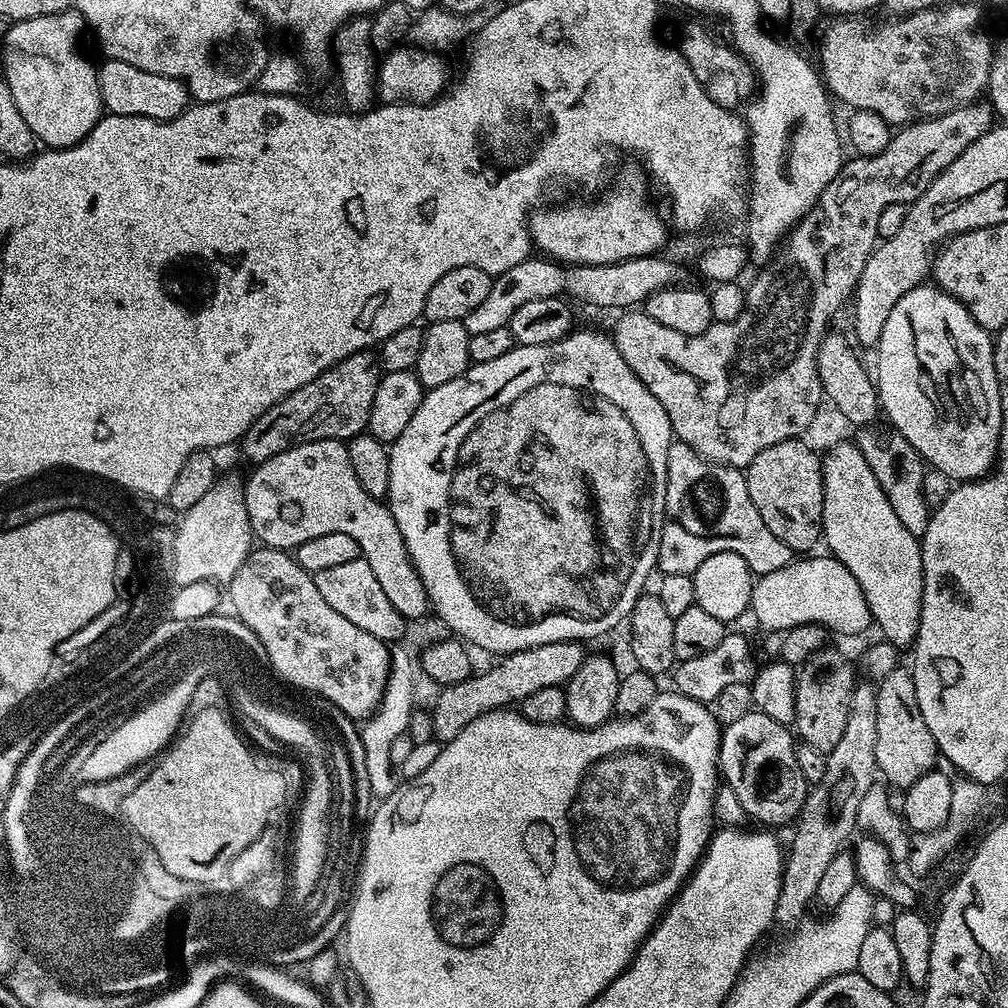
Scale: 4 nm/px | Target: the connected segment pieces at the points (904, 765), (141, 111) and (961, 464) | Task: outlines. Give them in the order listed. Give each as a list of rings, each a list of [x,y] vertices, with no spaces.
[[[901,666],[890,670],[890,674],[886,674],[886,678],[878,681],[875,687],[877,694],[876,767],[881,777],[884,775],[894,787],[905,790],[924,774],[937,767],[938,749],[934,742],[934,734],[930,734],[930,726],[926,726],[926,718],[922,718],[922,710],[918,710],[918,690],[914,690],[914,678],[907,667]]]
[[[105,59],[103,63],[97,67],[96,77],[105,113],[173,120],[190,107],[188,87],[178,78],[166,78],[166,74],[150,74],[146,70],[138,70],[138,66],[130,66],[130,62]]]
[[[925,282],[920,285],[919,288],[910,290],[902,298],[898,298],[898,306],[894,306],[894,310],[890,310],[890,318],[886,318],[886,326],[882,326],[882,338],[879,344],[874,349],[874,355],[876,355],[876,368],[874,367],[874,383],[876,385],[876,395],[880,398],[880,406],[883,415],[888,415],[887,423],[891,425],[895,431],[902,434],[902,438],[906,438],[906,442],[910,442],[910,446],[914,446],[914,450],[920,455],[921,460],[925,465],[937,468],[944,476],[949,476],[952,482],[963,482],[965,480],[979,480],[982,476],[987,476],[992,471],[996,462],[996,450],[1000,447],[1000,427],[1002,426],[1002,406],[1000,405],[1000,391],[998,390],[998,382],[996,381],[996,371],[994,370],[994,354],[992,353],[992,345],[994,343],[993,337],[982,326],[978,326],[978,322],[972,320],[972,315],[966,310],[966,306],[962,306],[954,297],[950,294],[946,294],[942,289],[933,286],[931,283]]]

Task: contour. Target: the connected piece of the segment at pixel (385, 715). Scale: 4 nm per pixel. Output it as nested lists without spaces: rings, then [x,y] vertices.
[[[404,648],[392,652],[392,669],[388,672],[388,681],[382,702],[376,711],[363,721],[360,732],[360,744],[364,747],[364,776],[368,779],[368,788],[377,796],[377,801],[383,802],[387,796],[394,794],[398,787],[398,772],[390,758],[390,745],[394,738],[405,735],[408,723],[416,704],[416,684],[412,681],[414,660],[408,657]]]

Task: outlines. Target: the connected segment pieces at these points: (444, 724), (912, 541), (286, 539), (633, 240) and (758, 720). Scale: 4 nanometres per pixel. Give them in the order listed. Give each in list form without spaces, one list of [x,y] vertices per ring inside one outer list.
[[[564,641],[507,653],[490,670],[480,675],[473,674],[460,683],[445,685],[430,710],[435,737],[441,743],[448,743],[482,713],[518,704],[541,688],[565,685],[584,661],[586,652],[582,648],[577,641]]]
[[[843,442],[823,453],[822,482],[822,540],[825,545],[828,543],[827,551],[854,574],[865,595],[871,619],[876,628],[880,627],[879,635],[896,648],[911,649],[920,629],[924,593],[918,537],[902,526],[898,514],[886,502],[878,478],[874,478],[855,442]]]
[[[315,440],[314,442],[299,444],[290,450],[282,450],[282,454],[274,454],[274,458],[270,458],[266,462],[255,465],[251,471],[252,477],[246,480],[244,484],[244,505],[246,506],[246,514],[250,518],[253,537],[255,537],[263,547],[295,550],[302,542],[321,540],[323,536],[329,536],[330,534],[350,534],[350,538],[354,538],[354,542],[358,542],[361,557],[368,563],[370,570],[374,570],[374,578],[378,578],[378,582],[382,586],[382,591],[386,593],[386,598],[390,598],[390,603],[394,606],[394,610],[398,610],[398,614],[402,614],[405,621],[408,622],[420,620],[424,615],[429,615],[430,601],[426,594],[426,586],[422,586],[422,578],[418,578],[418,574],[414,570],[410,554],[402,542],[402,530],[398,530],[398,522],[394,522],[394,514],[388,508],[387,503],[370,498],[370,494],[366,494],[366,490],[362,490],[362,485],[360,485],[358,478],[354,474],[354,466],[350,466],[350,454],[348,453],[348,446],[345,441]]]
[[[636,168],[626,169],[620,181],[612,189],[609,187],[597,204],[560,204],[557,208],[533,211],[528,217],[533,245],[539,251],[541,248],[545,257],[566,265],[617,264],[630,258],[657,255],[668,236],[669,225],[666,220],[664,225],[663,218],[648,201],[649,177]]]
[[[755,710],[744,712],[737,720],[723,725],[720,734],[719,775],[723,783],[728,784],[737,794],[746,814],[760,823],[757,825],[791,825],[803,810],[810,783],[799,769],[797,747],[789,725],[774,722],[774,718],[766,718],[766,714]]]

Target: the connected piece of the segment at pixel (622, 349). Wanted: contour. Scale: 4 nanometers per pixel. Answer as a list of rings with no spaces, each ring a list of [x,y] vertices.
[[[987,102],[967,104],[941,116],[917,118],[912,123],[903,125],[891,137],[889,145],[876,156],[857,155],[853,158],[854,160],[849,159],[840,167],[840,175],[834,178],[834,182],[830,182],[826,186],[826,190],[822,190],[815,206],[784,237],[776,255],[757,271],[760,273],[753,278],[752,285],[747,285],[744,293],[744,309],[742,314],[738,314],[738,318],[721,324],[713,322],[706,330],[702,330],[702,334],[691,336],[690,334],[678,334],[678,330],[670,330],[670,326],[662,326],[658,322],[654,322],[654,318],[647,316],[643,310],[621,311],[617,315],[620,317],[617,318],[616,325],[610,329],[611,338],[616,344],[618,354],[622,354],[626,366],[630,366],[630,370],[634,370],[634,374],[638,374],[642,386],[646,386],[646,390],[650,390],[650,394],[654,394],[654,398],[658,398],[658,402],[662,402],[662,410],[666,410],[666,414],[670,418],[673,437],[679,443],[690,446],[699,456],[706,458],[712,464],[725,464],[731,468],[741,470],[747,469],[748,464],[754,462],[754,458],[758,458],[758,454],[762,454],[762,450],[778,443],[784,443],[787,440],[803,437],[815,411],[819,409],[824,395],[818,378],[818,366],[816,365],[818,346],[824,341],[825,336],[829,335],[828,323],[839,314],[840,307],[843,304],[845,307],[849,303],[858,278],[862,274],[862,266],[866,266],[868,255],[872,253],[873,248],[878,243],[878,214],[882,214],[882,210],[891,204],[907,206],[913,200],[917,200],[930,186],[930,182],[934,182],[934,178],[938,178],[938,174],[942,174],[942,170],[946,170],[946,166],[950,166],[950,162],[954,162],[954,158],[958,158],[958,154],[962,154],[962,150],[966,150],[966,146],[970,146],[970,142],[982,138],[982,134],[986,134],[988,129],[993,127],[993,124],[994,113],[991,104]]]

